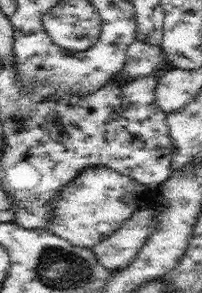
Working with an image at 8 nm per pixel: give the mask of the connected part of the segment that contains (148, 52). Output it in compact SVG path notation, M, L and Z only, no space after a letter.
M135 40L127 48L127 60L123 64L123 78L121 82L137 80L139 76L149 76L165 70L165 58L161 54L161 48L155 44L147 44L141 40Z

